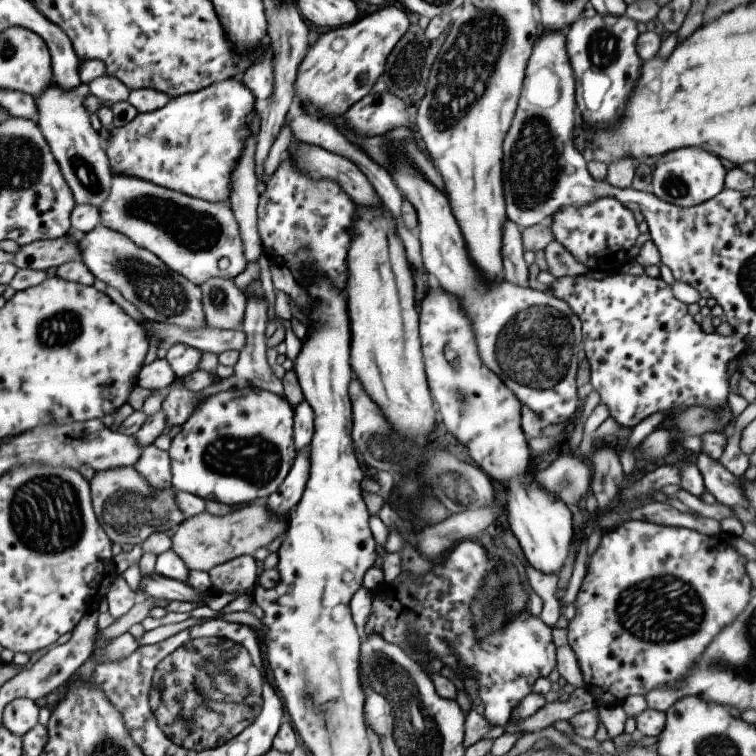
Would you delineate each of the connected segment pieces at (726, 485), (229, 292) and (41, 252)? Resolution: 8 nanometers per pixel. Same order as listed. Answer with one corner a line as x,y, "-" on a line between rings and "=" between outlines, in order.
699,452
696,458
695,466
697,470
700,470
705,490
714,496
717,503
733,508
733,506
743,506
743,508
749,508
749,502
747,498
743,496
743,490
741,490
741,482
739,477
734,476
727,469
725,469
717,460
711,460
707,454
=
209,278
199,284
202,313
205,323
210,327
220,329
240,329
244,316
246,296
243,290
239,290
231,278
=
75,234
72,238
63,236
22,246
13,256
13,266
16,269
44,271
67,261
81,261
79,237
80,235

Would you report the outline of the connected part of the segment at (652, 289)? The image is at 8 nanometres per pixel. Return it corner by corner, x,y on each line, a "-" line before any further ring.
619,272
616,275
606,275
602,280
588,278
585,275
561,276
549,284
547,290
549,290
548,293
551,294
551,296
566,302
571,312
576,314
577,318
579,318
581,348
584,351
590,372
588,382
591,384
592,390
595,390
595,392
599,394
600,403
606,406
608,416
611,416
619,426
632,429
633,426
641,422
643,418
651,416
653,412
665,412
670,415
670,410
673,410
674,407
675,410
677,410
677,408
681,408
681,406
703,406
703,408
707,408
707,410
719,412
719,410
723,410
727,405
727,391
729,390
727,372
730,371
731,364
736,357
749,351
749,341
739,333
722,336
715,331
709,334
703,332
700,324
695,323
693,317
687,313
687,305
683,304
683,302
679,302
679,300
673,296
670,285
666,284
660,277
649,277
645,274
639,276
626,275
623,272

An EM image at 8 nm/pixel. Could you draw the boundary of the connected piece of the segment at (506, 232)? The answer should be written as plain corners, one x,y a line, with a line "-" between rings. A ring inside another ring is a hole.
507,219
507,222
503,222
501,241
503,277
507,282
515,283
521,288
527,288
528,267
523,261
523,253
520,228

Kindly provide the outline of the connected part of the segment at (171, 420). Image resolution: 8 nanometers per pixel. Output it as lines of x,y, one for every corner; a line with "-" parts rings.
175,377
175,380
167,387
165,399
161,401
161,414
165,418
165,426
169,428
179,427
195,410
195,406
201,402
199,394
187,390
183,386
181,378

